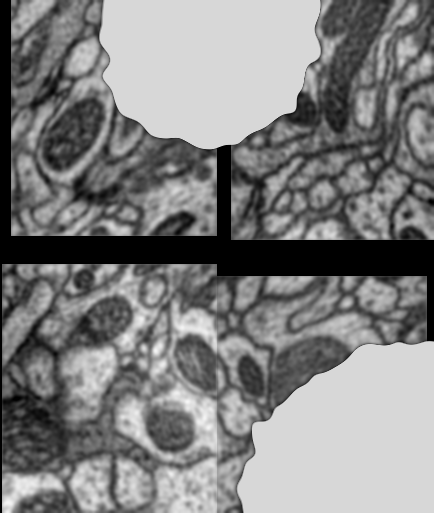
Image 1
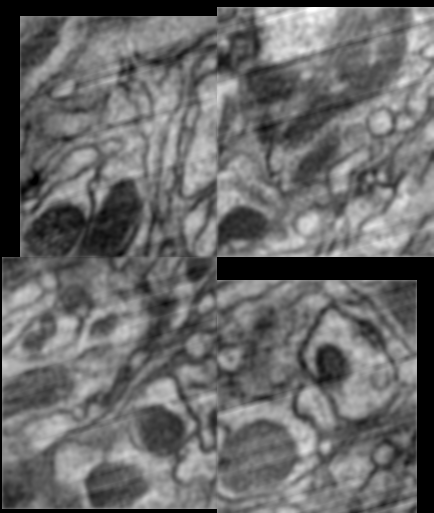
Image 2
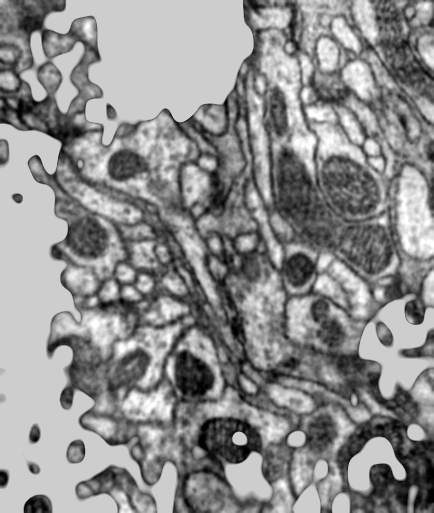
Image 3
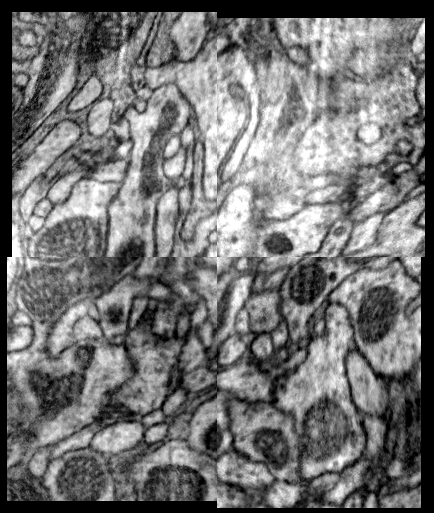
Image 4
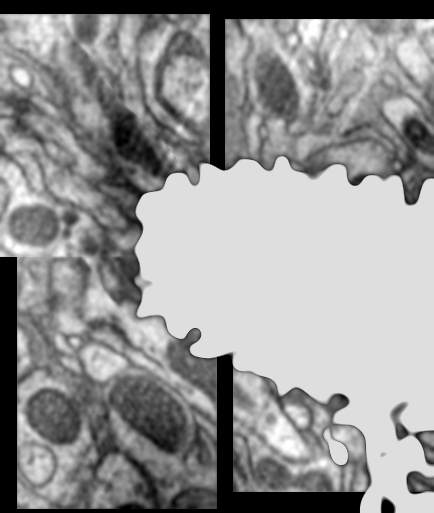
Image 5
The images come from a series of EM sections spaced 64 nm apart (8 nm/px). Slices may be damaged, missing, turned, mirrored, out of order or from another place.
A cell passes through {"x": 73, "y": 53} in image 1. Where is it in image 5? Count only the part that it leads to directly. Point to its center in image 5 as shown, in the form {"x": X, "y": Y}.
{"x": 278, "y": 148}

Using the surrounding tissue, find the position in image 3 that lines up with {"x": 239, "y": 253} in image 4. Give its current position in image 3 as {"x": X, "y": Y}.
{"x": 158, "y": 173}

